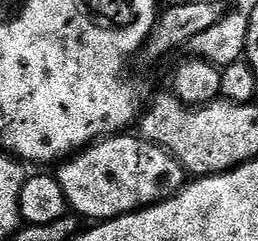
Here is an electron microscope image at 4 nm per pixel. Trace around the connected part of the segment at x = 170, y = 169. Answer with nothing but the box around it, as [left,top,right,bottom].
[54,132,186,220]

